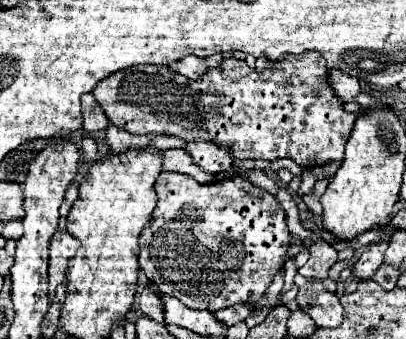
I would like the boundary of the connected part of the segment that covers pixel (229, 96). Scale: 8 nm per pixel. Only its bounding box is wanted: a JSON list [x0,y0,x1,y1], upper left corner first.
[92,52,356,168]

